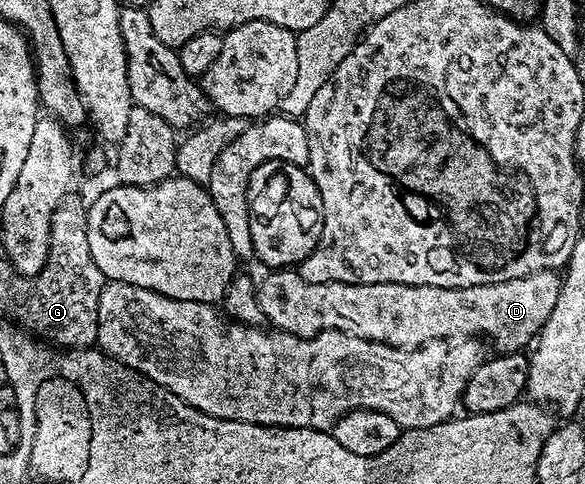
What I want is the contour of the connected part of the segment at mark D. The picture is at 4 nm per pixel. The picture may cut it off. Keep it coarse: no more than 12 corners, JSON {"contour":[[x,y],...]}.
{"contour":[[563,279],[500,284],[257,283],[262,316],[301,338],[339,330],[413,348],[477,336],[512,354]]}

